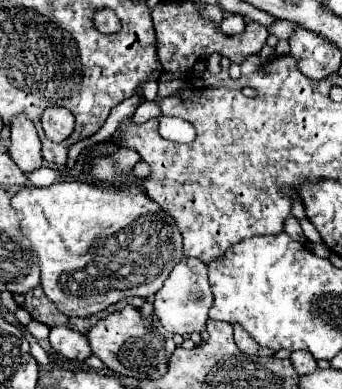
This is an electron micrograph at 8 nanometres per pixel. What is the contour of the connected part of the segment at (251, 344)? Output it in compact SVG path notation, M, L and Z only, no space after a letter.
M233 324L233 334L235 334L235 344L245 352L245 354L259 354L259 356L275 356L275 350L269 350L261 344L257 344L247 332L245 328Z

